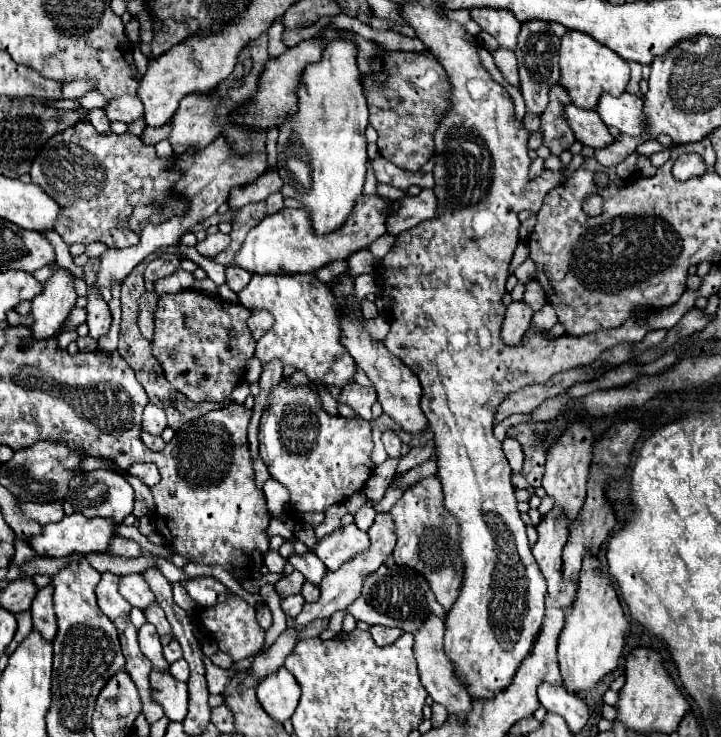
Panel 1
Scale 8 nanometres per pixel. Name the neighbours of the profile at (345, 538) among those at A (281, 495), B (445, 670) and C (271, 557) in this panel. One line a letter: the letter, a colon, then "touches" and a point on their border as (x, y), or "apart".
A: apart
B: apart
C: apart

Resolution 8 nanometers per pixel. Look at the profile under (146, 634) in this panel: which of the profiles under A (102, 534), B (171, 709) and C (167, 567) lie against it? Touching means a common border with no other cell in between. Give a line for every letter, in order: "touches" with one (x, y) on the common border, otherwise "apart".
A: apart
B: touches (160, 668)
C: apart

